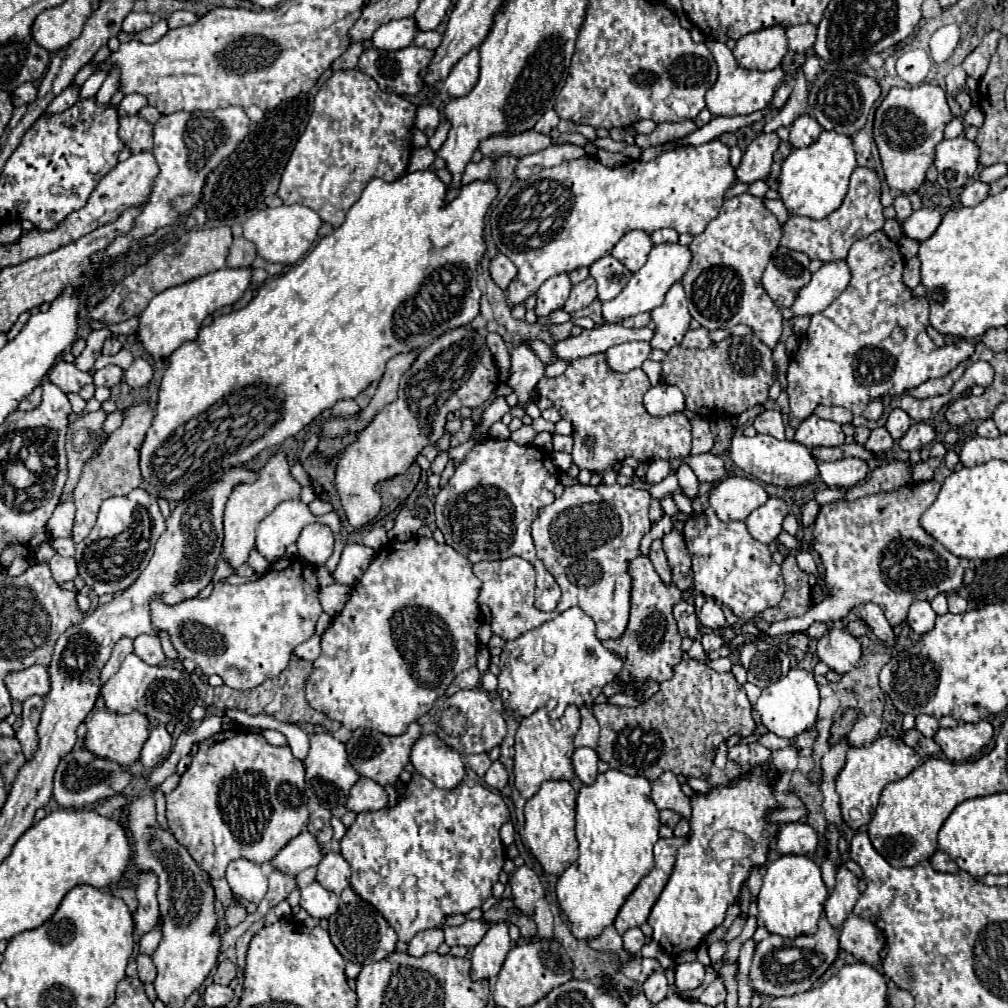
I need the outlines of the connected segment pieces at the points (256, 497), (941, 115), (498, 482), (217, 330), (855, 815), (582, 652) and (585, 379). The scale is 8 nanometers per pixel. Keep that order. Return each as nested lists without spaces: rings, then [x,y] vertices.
[[[274,452],[268,462],[258,470],[258,478],[250,484],[238,484],[226,502],[224,512],[224,552],[222,556],[230,562],[232,568],[238,568],[248,560],[250,550],[254,548],[256,526],[264,520],[280,502],[294,500],[300,496],[302,486],[292,478],[290,464],[284,452]]]
[[[934,84],[892,88],[874,116],[874,142],[890,190],[914,194],[926,182],[926,170],[934,162],[934,146],[944,138],[944,126],[952,120],[946,92]]]
[[[486,438],[476,444],[466,460],[456,468],[450,482],[436,494],[436,524],[446,544],[466,556],[470,562],[502,560],[520,556],[536,570],[536,608],[554,612],[560,602],[560,586],[536,556],[530,536],[530,524],[538,508],[554,502],[558,470],[536,446],[520,446],[514,440]]]
[[[432,170],[404,174],[396,182],[384,182],[380,178],[372,180],[362,192],[362,198],[350,208],[346,222],[340,228],[336,228],[330,236],[322,238],[314,246],[314,250],[306,254],[304,260],[292,266],[286,274],[278,278],[268,278],[246,308],[214,318],[210,326],[200,330],[198,340],[182,344],[168,358],[160,392],[158,392],[156,410],[154,410],[154,422],[140,448],[140,470],[142,470],[144,490],[154,498],[180,502],[186,496],[186,492],[190,492],[192,486],[202,482],[202,478],[210,478],[228,468],[248,464],[262,450],[278,446],[286,438],[296,436],[304,426],[308,426],[324,410],[330,410],[336,402],[346,398],[356,398],[374,380],[382,378],[384,366],[392,356],[414,350],[414,348],[424,350],[436,338],[440,338],[446,330],[470,324],[480,314],[480,290],[476,286],[476,264],[486,252],[484,216],[496,196],[496,186],[492,182],[480,182],[480,180],[468,186],[462,186],[456,200],[452,200],[448,206],[444,206],[444,196],[446,196],[446,186],[438,180],[438,176]]]
[[[878,736],[868,746],[860,746],[860,748],[850,746],[844,768],[836,778],[836,792],[840,796],[840,810],[842,810],[844,822],[854,830],[860,830],[862,826],[866,826],[874,816],[874,810],[884,786],[908,776],[920,764],[922,764],[922,758],[918,756],[918,752],[906,746],[902,738]]]
[[[568,608],[562,612],[558,618],[528,630],[516,640],[506,642],[506,650],[500,654],[500,676],[498,676],[498,694],[504,704],[504,708],[512,708],[520,718],[530,716],[538,708],[546,708],[548,716],[552,720],[560,718],[566,710],[568,704],[582,706],[586,704],[588,708],[592,706],[594,698],[602,692],[602,688],[618,678],[622,670],[622,658],[614,656],[610,650],[602,646],[602,642],[596,638],[596,626],[590,616],[586,616],[580,608]]]
[[[602,352],[570,362],[566,372],[558,378],[542,378],[538,382],[538,394],[552,400],[560,416],[574,426],[574,464],[598,474],[610,470],[616,460],[628,456],[640,462],[652,462],[658,458],[686,458],[690,454],[690,420],[684,412],[674,412],[672,416],[648,416],[642,404],[648,388],[650,380],[642,368],[626,374],[614,372],[608,368]]]

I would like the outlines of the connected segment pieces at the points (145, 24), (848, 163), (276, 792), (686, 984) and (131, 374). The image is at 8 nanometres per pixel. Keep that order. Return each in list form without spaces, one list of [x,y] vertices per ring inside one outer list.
[[[130,12],[124,18],[122,30],[126,30],[126,32],[140,32],[144,28],[150,28],[152,24],[154,24],[152,22],[152,14],[148,14],[148,12]]]
[[[822,130],[820,138],[808,146],[792,150],[790,156],[782,164],[782,174],[778,178],[780,182],[780,200],[784,202],[786,210],[790,214],[808,216],[808,218],[824,218],[836,208],[840,208],[846,190],[850,174],[858,168],[852,138],[838,132]]]
[[[224,730],[224,732],[218,732],[216,736],[208,738],[208,740],[202,740],[198,744],[198,754],[194,756],[190,768],[182,774],[180,778],[180,784],[176,786],[174,792],[166,794],[166,818],[168,818],[168,826],[172,830],[172,834],[176,836],[178,844],[184,846],[190,856],[200,864],[200,868],[204,868],[204,872],[210,876],[210,878],[224,878],[224,872],[226,872],[226,866],[232,862],[232,860],[238,860],[238,858],[246,858],[254,864],[264,864],[268,860],[272,860],[292,838],[296,838],[306,822],[308,822],[308,796],[304,794],[304,764],[292,756],[290,748],[288,746],[272,746],[266,742],[266,738],[260,734],[260,732],[248,732],[248,730]]]
[[[698,960],[696,962],[680,964],[678,970],[676,970],[676,988],[680,992],[694,990],[694,988],[698,988],[702,984],[704,974],[706,974],[706,968]]]
[[[136,358],[134,364],[124,372],[126,384],[132,388],[146,386],[152,380],[152,366],[144,358]]]

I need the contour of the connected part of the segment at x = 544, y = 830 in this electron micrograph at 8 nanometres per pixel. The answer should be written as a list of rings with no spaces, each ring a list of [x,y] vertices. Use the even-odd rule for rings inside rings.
[[[558,780],[558,782],[544,782],[542,788],[526,802],[524,814],[524,840],[528,842],[532,854],[542,864],[544,872],[548,874],[562,874],[570,864],[576,862],[578,856],[578,842],[576,842],[576,796],[578,792],[572,788],[570,782]]]

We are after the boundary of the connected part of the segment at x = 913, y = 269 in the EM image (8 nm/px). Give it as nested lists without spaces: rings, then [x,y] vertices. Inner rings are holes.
[[[912,258],[912,260],[906,262],[902,280],[910,290],[914,290],[920,284],[920,262],[918,262],[918,258]]]

